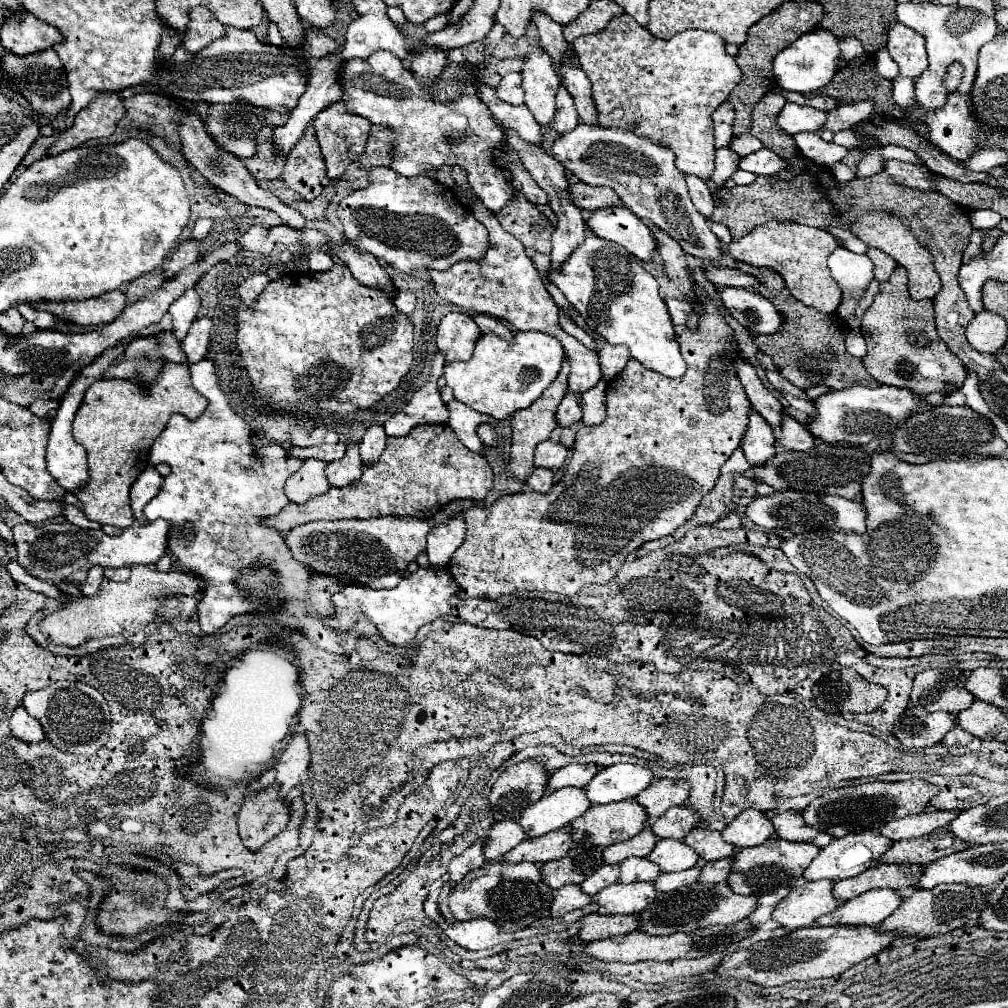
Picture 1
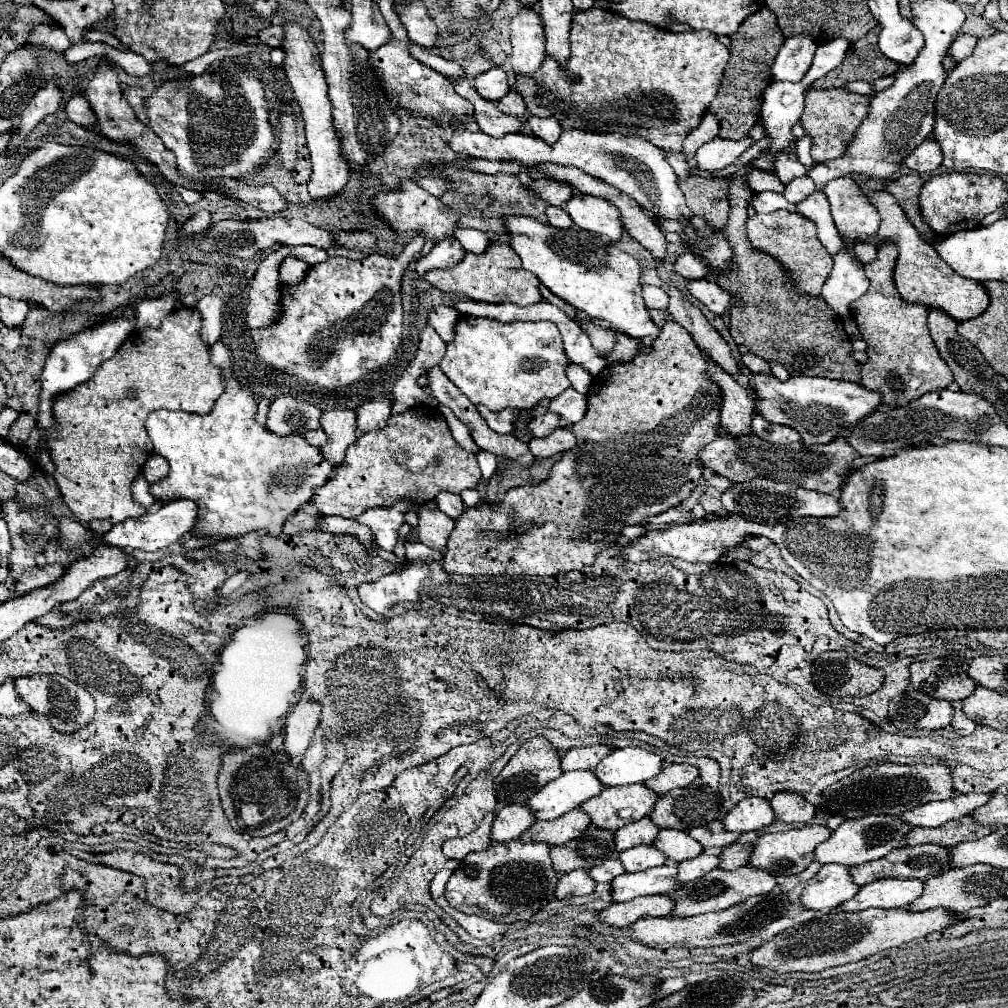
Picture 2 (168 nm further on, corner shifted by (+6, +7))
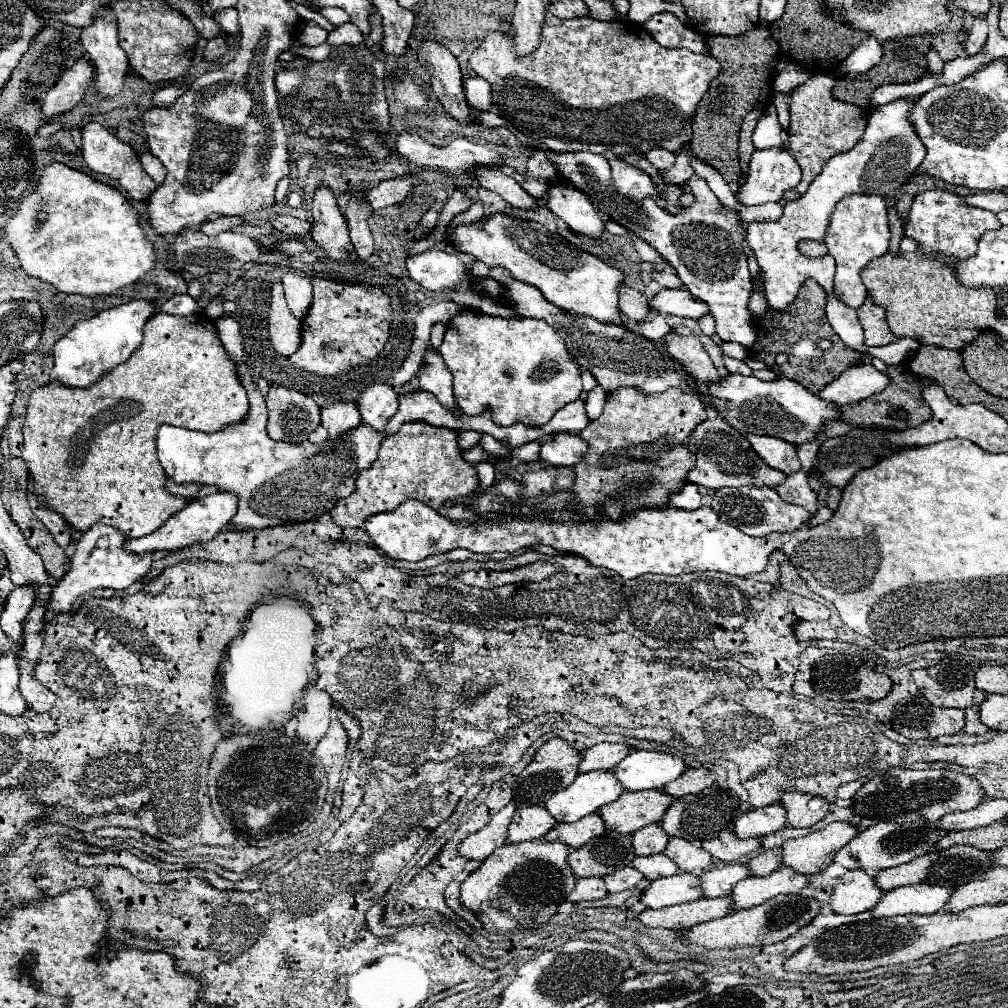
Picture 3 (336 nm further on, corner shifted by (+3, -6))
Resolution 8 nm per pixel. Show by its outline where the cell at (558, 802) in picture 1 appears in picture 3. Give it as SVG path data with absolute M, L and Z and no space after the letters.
M591 770L579 774L571 786L553 794L545 806L559 822L577 822L617 800L623 790L613 770Z

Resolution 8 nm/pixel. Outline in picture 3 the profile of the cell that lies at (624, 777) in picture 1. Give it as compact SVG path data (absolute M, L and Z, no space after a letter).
M631 750L629 756L615 766L615 776L625 790L661 790L665 784L677 780L685 768L681 756L659 750Z

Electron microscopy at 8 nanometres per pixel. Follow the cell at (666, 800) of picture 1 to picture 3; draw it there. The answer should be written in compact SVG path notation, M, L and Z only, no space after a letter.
M689 768L687 772L683 772L683 776L669 782L663 788L663 792L667 792L673 798L681 798L691 792L701 792L703 788L711 786L715 780L717 780L717 774L707 768Z

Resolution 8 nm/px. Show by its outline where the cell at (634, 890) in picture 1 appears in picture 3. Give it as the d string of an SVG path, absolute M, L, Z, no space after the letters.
M675 874L671 878L659 878L641 892L641 902L647 908L665 908L673 904L685 904L703 898L701 878L695 874Z

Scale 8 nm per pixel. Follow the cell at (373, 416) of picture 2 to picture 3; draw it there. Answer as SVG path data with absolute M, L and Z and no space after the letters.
M381 382L369 384L359 394L359 400L357 400L357 408L363 416L363 422L371 424L381 432L381 428L385 428L389 418L397 412L397 396L399 392L395 392L387 384L381 384Z

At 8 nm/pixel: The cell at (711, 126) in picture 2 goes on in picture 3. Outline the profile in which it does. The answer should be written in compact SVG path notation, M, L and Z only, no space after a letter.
M679 152L677 154L677 160L675 160L675 166L669 168L669 170L659 170L659 174L663 176L663 180L667 184L685 184L691 176L693 176L693 168L689 164L689 160L693 158L691 152Z

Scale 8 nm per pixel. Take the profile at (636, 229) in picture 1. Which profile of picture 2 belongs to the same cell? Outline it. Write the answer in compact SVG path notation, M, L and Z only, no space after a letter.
M578 193L574 195L574 199L568 201L566 211L580 229L608 237L612 243L618 243L622 239L624 225L614 203L594 195Z

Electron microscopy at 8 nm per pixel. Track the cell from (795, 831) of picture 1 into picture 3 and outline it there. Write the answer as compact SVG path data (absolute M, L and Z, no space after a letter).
M785 792L781 804L787 810L787 822L793 828L809 828L823 820L829 810L829 802L821 796L801 794L801 792Z

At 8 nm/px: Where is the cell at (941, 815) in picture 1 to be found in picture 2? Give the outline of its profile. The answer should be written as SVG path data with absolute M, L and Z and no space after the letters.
M988 793L956 795L946 801L930 801L924 803L922 807L914 807L912 811L904 811L900 819L910 827L940 827L952 819L970 815L970 811L974 811L982 803L988 803L988 799L990 799Z

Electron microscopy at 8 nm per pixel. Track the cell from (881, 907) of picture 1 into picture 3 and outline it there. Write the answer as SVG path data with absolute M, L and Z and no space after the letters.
M915 884L887 890L877 908L871 910L875 918L897 914L935 914L941 912L951 896L951 888L937 884Z

